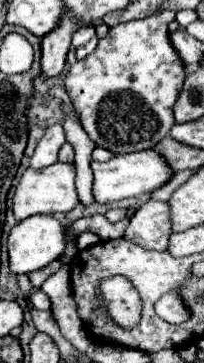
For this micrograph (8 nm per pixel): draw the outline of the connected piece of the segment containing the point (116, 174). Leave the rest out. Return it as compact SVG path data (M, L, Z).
M140 151L140 153L126 153L126 155L116 155L106 163L94 163L92 161L92 171L94 171L94 199L96 203L114 203L120 199L128 197L140 197L140 195L150 195L162 185L166 185L174 171L168 167L166 159L154 151Z

